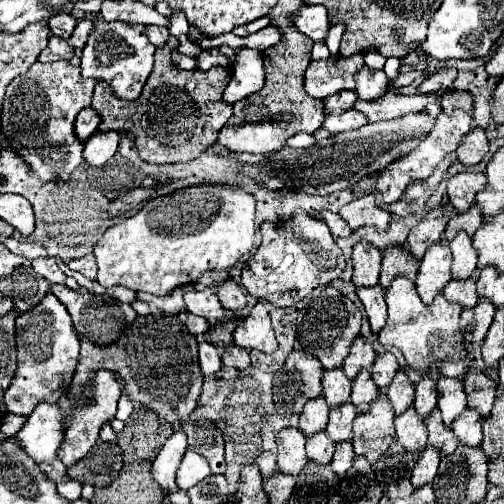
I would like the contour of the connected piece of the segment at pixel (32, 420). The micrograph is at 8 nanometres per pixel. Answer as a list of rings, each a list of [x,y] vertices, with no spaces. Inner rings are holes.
[[[43,401],[43,403],[29,415],[27,423],[23,425],[23,429],[21,429],[15,437],[19,437],[19,443],[21,443],[23,449],[39,463],[39,467],[43,469],[43,473],[47,473],[47,477],[51,477],[53,481],[57,481],[59,495],[67,497],[69,501],[75,501],[75,499],[81,497],[81,483],[75,481],[75,479],[71,479],[71,477],[67,475],[65,465],[63,465],[61,459],[57,457],[57,451],[59,451],[59,447],[61,447],[61,443],[63,443],[63,435],[65,435],[65,431],[63,431],[63,419],[65,419],[65,415],[63,415],[63,411],[59,409],[57,403],[45,403],[45,401]]]

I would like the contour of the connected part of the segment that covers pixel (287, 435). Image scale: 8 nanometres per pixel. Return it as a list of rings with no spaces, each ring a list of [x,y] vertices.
[[[285,427],[277,433],[277,467],[281,473],[299,475],[305,463],[305,435],[295,427]]]

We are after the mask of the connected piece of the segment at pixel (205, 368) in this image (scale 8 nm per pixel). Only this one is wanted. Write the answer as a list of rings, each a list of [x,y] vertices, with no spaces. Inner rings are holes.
[[[203,341],[199,343],[199,361],[201,361],[201,373],[203,375],[213,375],[221,369],[221,353],[217,347],[213,347],[211,343]]]

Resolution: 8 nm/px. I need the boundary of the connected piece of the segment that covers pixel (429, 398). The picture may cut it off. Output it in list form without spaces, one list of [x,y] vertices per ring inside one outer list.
[[[431,373],[423,375],[421,381],[415,387],[415,401],[413,407],[421,417],[429,417],[429,413],[435,409],[437,401],[437,387],[435,387],[435,377]]]

